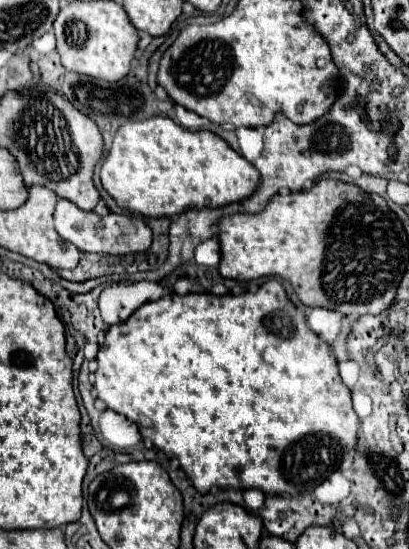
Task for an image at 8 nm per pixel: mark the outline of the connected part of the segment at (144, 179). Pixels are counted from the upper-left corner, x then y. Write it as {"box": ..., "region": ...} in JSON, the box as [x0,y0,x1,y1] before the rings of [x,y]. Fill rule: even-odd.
{"box":[99,115,259,217],"region":[[[161,115],[121,125],[121,129],[113,137],[109,155],[103,159],[99,175],[103,189],[115,199],[119,207],[143,217],[177,217],[187,209],[239,203],[243,197],[249,197],[253,193],[259,181],[257,169],[237,151],[233,151],[227,141],[211,131],[189,131],[177,125],[173,119]]]}

